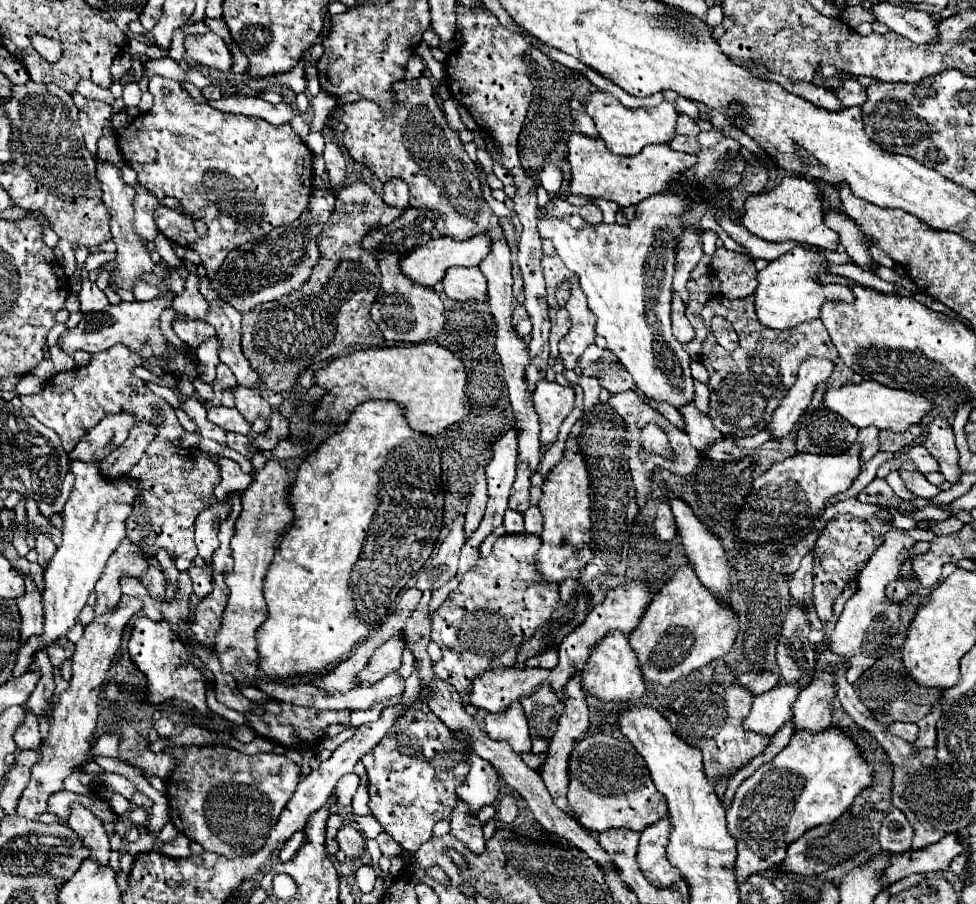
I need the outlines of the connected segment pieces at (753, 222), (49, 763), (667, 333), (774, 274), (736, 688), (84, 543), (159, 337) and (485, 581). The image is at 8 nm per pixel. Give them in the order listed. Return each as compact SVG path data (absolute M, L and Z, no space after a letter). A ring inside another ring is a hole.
M787 176L781 180L781 184L767 194L757 194L745 200L745 214L743 214L743 226L767 240L767 242L807 242L825 250L837 250L839 246L839 234L835 230L827 228L825 224L825 208L823 208L823 194L817 186L817 182L809 182L801 176Z
M121 596L115 610L93 618L85 626L85 634L75 644L75 654L71 658L71 662L73 662L73 678L69 682L71 686L59 696L59 704L53 708L53 722L49 726L49 734L41 742L41 758L31 768L31 780L29 780L29 784L27 784L23 796L19 798L19 804L17 804L17 814L19 816L29 818L29 820L39 820L39 816L47 810L49 796L63 790L63 780L75 768L85 766L89 762L97 762L103 770L119 772L119 774L131 778L131 782L137 786L137 790L143 792L145 796L149 796L151 784L141 776L141 772L137 768L121 764L119 760L113 760L113 758L93 756L93 752L91 752L93 744L95 744L93 738L95 738L95 732L97 732L99 700L101 700L101 694L103 694L105 684L109 680L109 670L113 666L113 660L119 654L121 636L123 636L123 630L125 630L129 618L135 614L135 609L139 611L142 606L141 600L135 597Z
M659 194L637 204L637 216L627 224L597 224L581 230L573 230L567 220L539 216L537 228L541 238L551 238L563 264L573 270L581 280L581 290L589 300L591 312L597 316L595 334L607 340L607 348L619 358L619 362L633 376L637 388L653 400L669 402L675 408L689 404L693 394L693 378L689 368L689 354L671 334L671 280L675 274L675 238L683 224L699 224L701 216L709 212L707 202L691 202L683 194Z
M801 246L793 248L791 252L771 260L767 268L757 272L757 290L755 290L755 312L763 326L775 328L775 330L787 330L795 324L809 322L819 316L819 308L833 300L833 302L853 302L853 292L839 284L825 284L821 286L815 276L825 274L823 268L827 264L825 258L821 258L817 252L803 250Z
M697 684L681 694L671 708L667 710L667 718L675 730L675 734L687 744L695 746L703 754L705 774L711 782L721 776L735 774L741 766L745 766L751 758L759 756L769 738L765 734L751 734L751 730L743 730L743 720L749 714L753 694L739 684Z
M71 462L71 472L75 474L75 484L71 496L61 512L63 516L63 544L57 548L51 558L49 568L45 570L45 592L43 592L43 610L45 610L45 634L29 638L17 656L13 676L27 672L33 654L39 648L55 642L57 636L67 634L75 624L75 618L87 604L89 594L95 588L95 582L101 578L101 572L107 564L107 558L117 550L119 542L125 538L125 522L133 512L133 502L139 496L137 486L129 482L129 474L123 474L115 480L105 480L101 474L101 462Z
M167 294L147 302L119 302L115 306L107 306L101 312L87 312L85 320L81 320L77 328L67 330L61 336L61 342L59 342L61 350L65 350L67 354L73 354L75 350L85 350L89 354L95 354L101 350L109 350L115 344L123 344L129 350L139 352L143 342L149 342L155 352L155 358L163 358L163 354L173 352L173 348L169 346L167 338L161 334L159 320L161 320L161 312L171 308L171 302L173 302L173 294Z
M519 532L499 536L491 548L491 554L487 558L479 558L475 566L467 570L459 586L453 592L449 592L443 606L433 614L431 638L443 650L443 660L435 664L435 676L443 678L445 682L457 688L463 706L469 704L467 692L471 688L471 682L485 670L511 668L515 664L519 646L525 640L529 640L533 632L551 618L559 602L559 586L555 586L555 582L539 582L539 570L535 570L535 554L539 546L541 546L539 534Z

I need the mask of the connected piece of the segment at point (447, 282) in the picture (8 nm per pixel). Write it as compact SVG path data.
M451 268L443 278L445 294L453 300L473 300L489 302L487 298L487 278L479 268Z

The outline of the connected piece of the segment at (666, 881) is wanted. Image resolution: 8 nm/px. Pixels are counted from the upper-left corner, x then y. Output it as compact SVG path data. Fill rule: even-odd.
M663 818L643 830L639 840L639 870L643 870L643 876L655 888L669 888L675 878L681 878L679 870L675 870L665 856L669 832L671 822L669 818Z

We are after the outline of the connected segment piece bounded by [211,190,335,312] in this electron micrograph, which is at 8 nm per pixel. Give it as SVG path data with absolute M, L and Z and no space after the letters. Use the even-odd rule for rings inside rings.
M313 190L309 198L309 210L303 212L303 216L297 222L275 228L267 236L235 248L227 256L219 274L211 280L211 286L219 292L221 300L231 304L237 312L247 312L253 310L257 304L283 298L291 294L291 290L297 290L309 278L313 266L319 260L319 248L315 240L323 228L323 222L327 222L331 216L333 204L335 204L335 192ZM309 218L317 218L319 224L309 226L307 224Z

